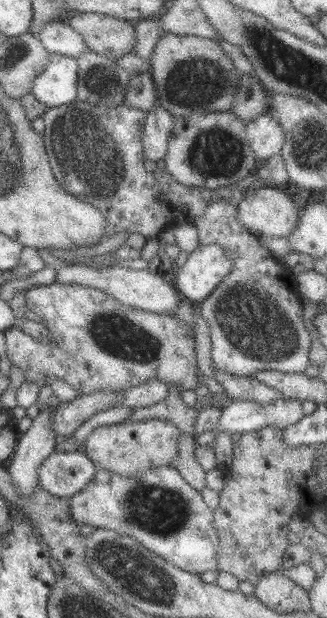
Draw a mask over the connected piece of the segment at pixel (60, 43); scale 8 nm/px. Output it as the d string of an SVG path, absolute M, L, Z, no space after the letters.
M65 20L51 21L43 25L37 33L37 38L48 53L76 59L88 51L82 36L76 33Z

